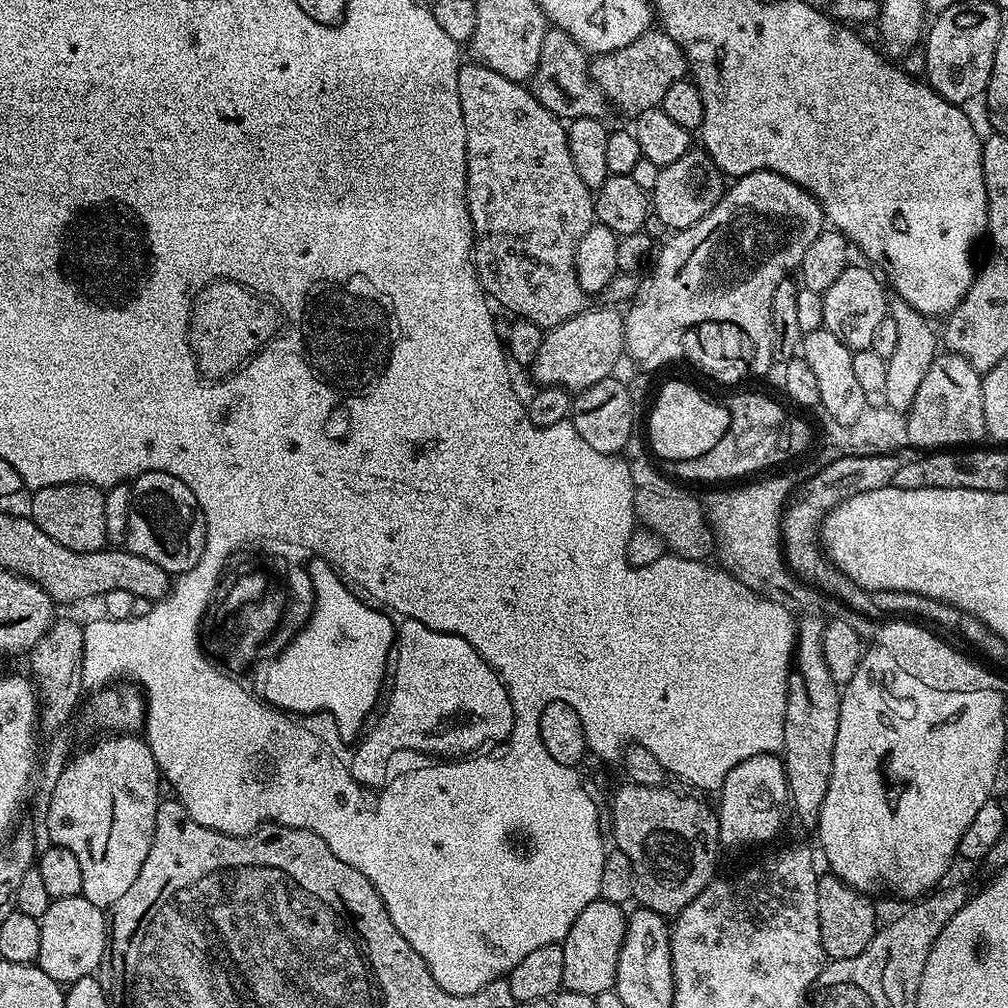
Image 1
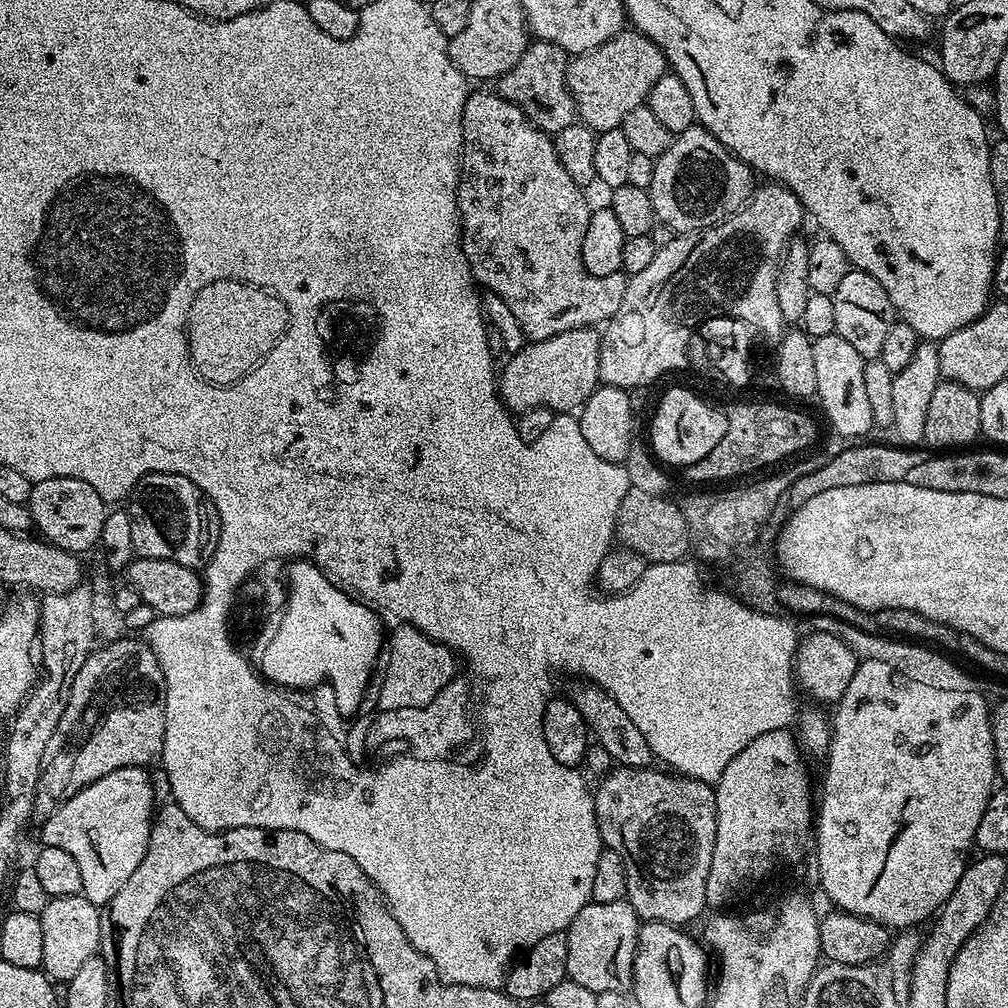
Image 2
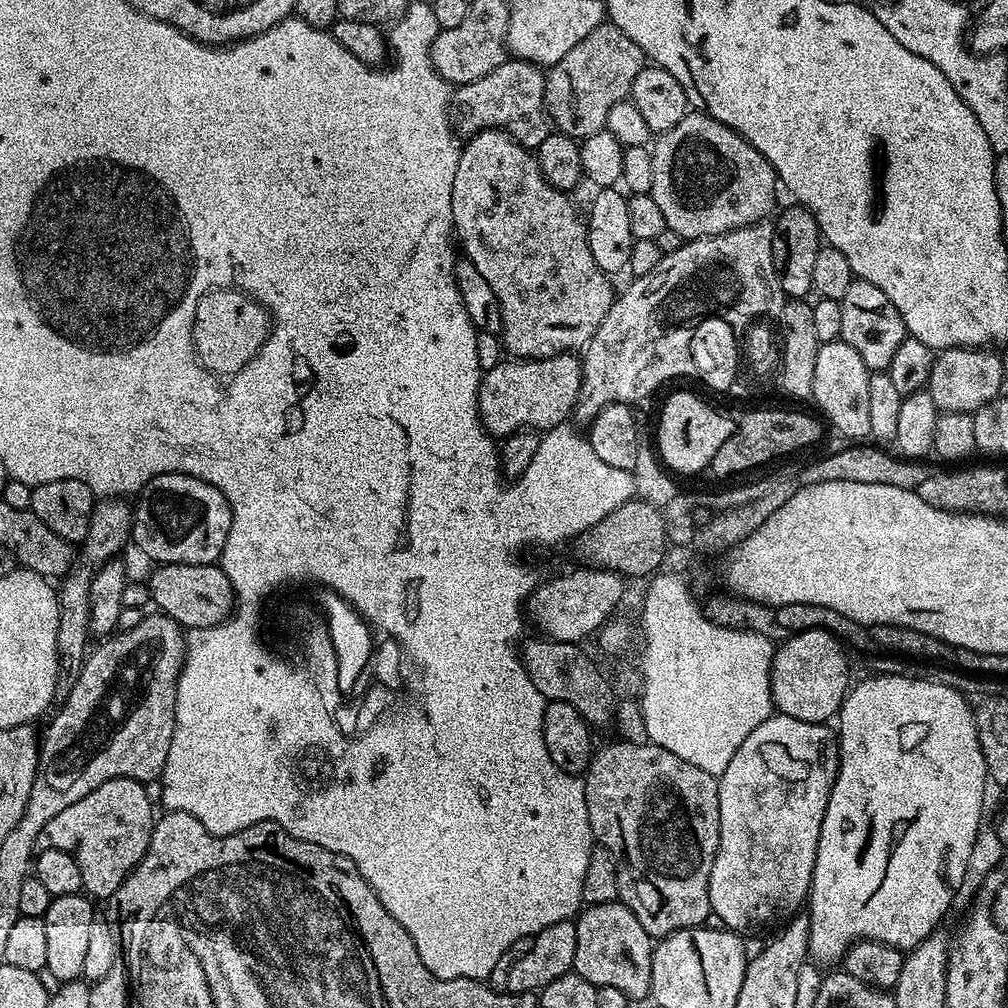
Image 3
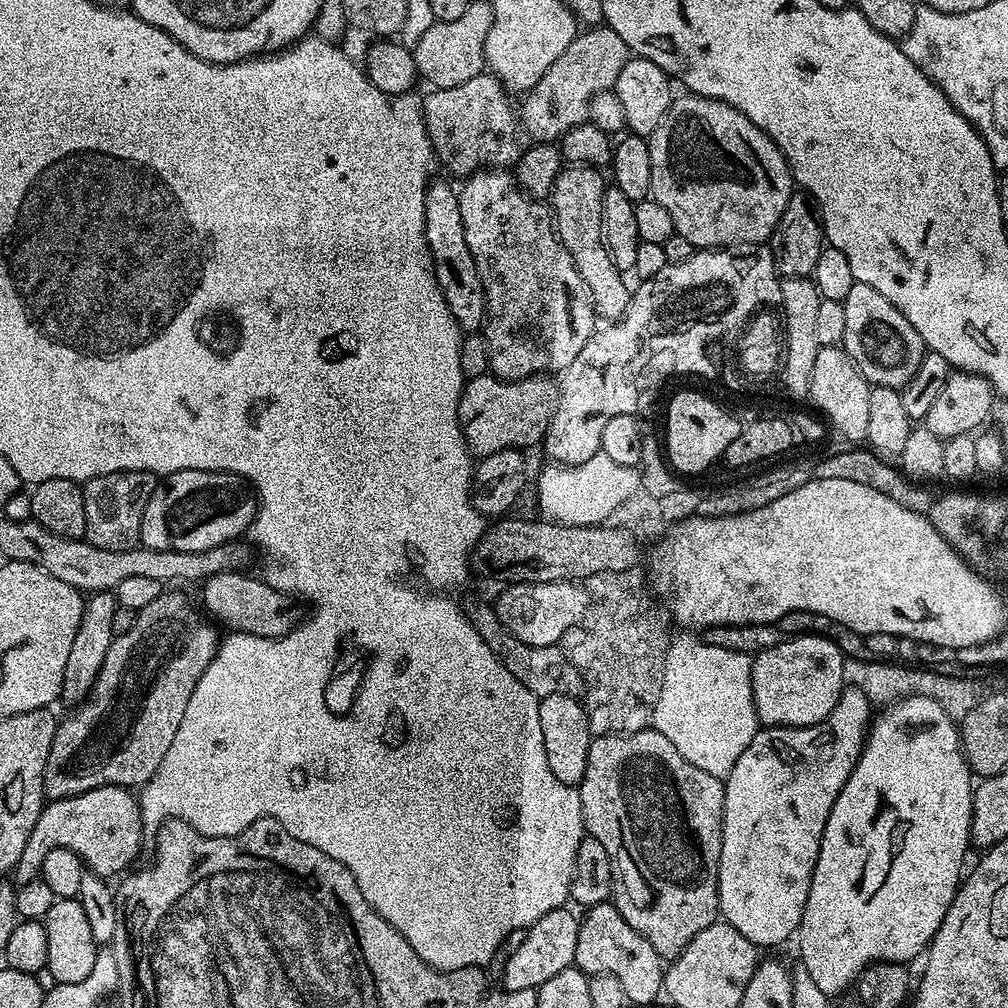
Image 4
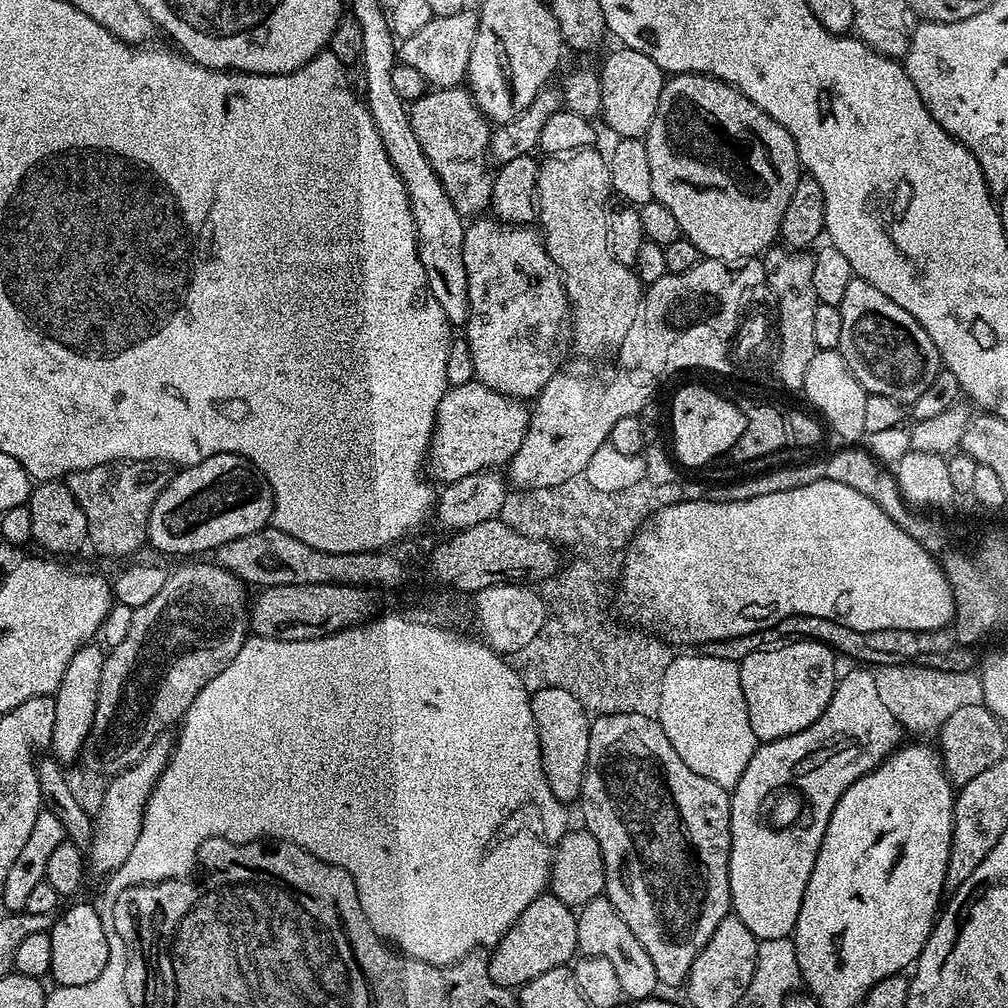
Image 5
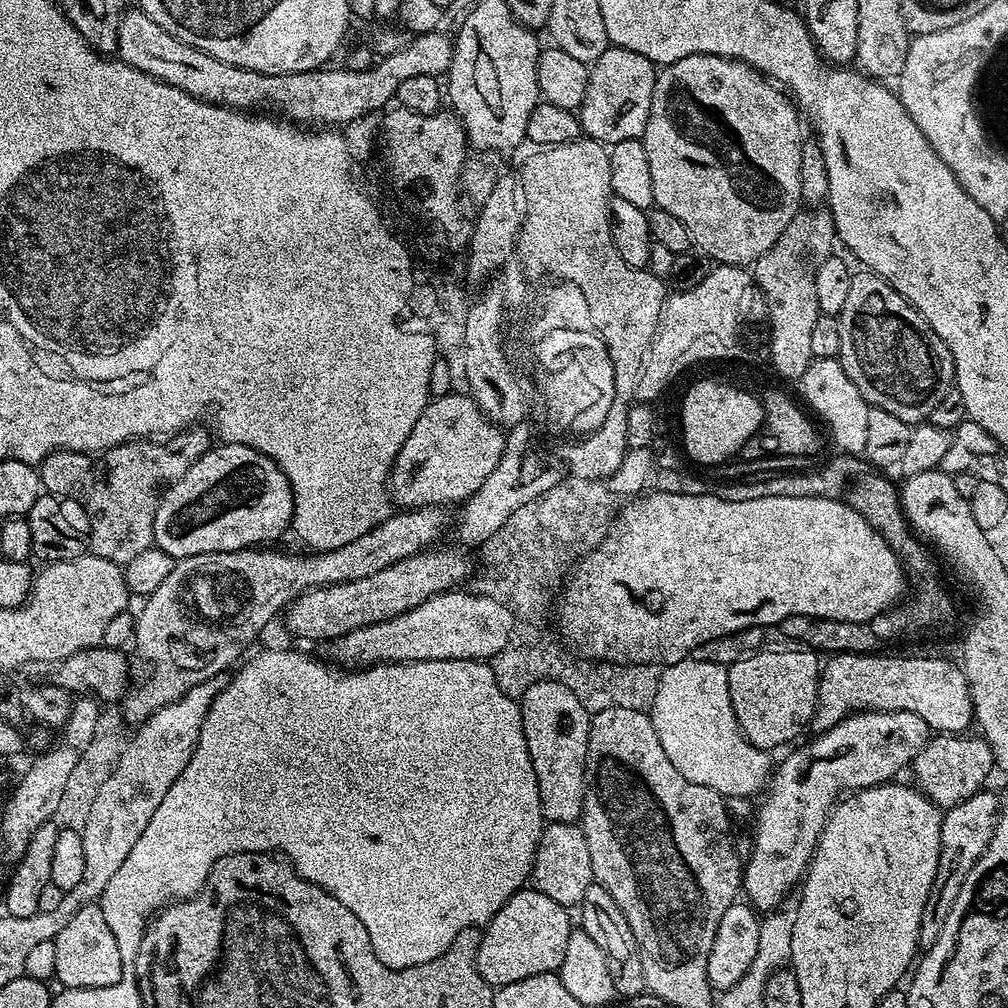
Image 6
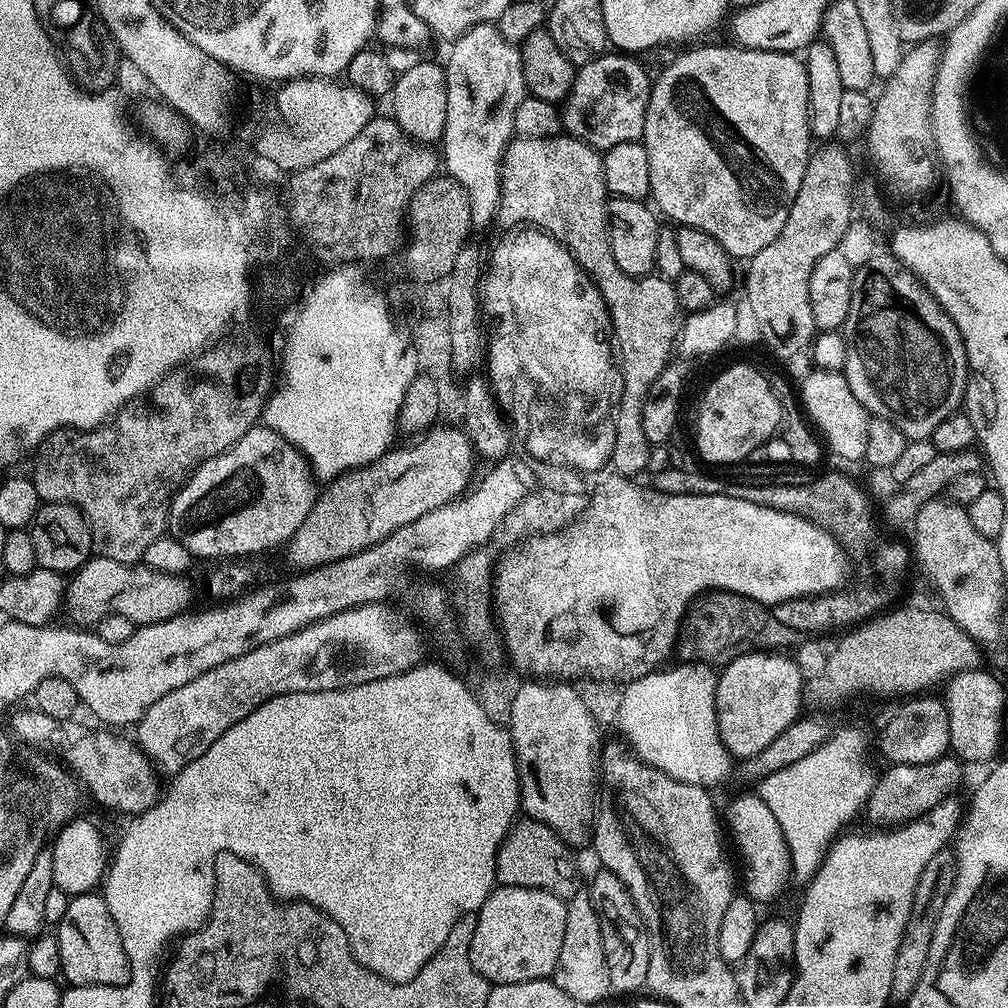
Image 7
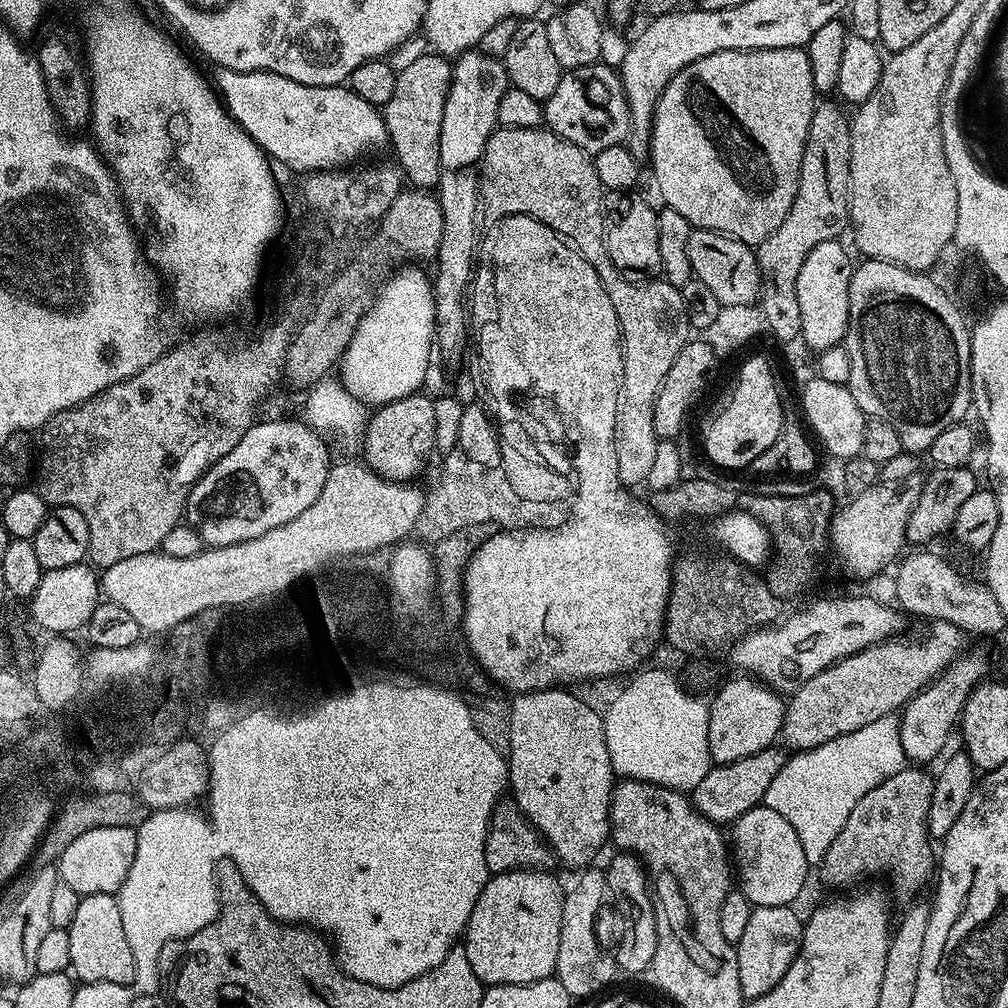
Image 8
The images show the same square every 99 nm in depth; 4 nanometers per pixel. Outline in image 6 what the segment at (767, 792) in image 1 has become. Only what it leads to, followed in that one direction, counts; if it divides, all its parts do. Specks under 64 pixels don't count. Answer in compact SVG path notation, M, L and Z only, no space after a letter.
M858 712L849 714L845 720L838 722L838 726L834 726L830 730L821 732L811 737L813 740L809 744L804 744L801 748L793 747L788 757L784 761L779 761L778 767L775 769L774 775L771 777L770 785L767 787L766 793L768 797L765 798L754 812L754 821L756 820L756 837L752 840L752 853L749 854L748 860L746 856L746 863L742 868L742 892L747 903L751 904L756 909L757 913L767 914L773 910L779 909L785 903L784 895L799 883L803 877L810 861L812 853L816 851L816 844L820 841L820 832L824 828L824 823L828 820L828 814L832 811L834 805L847 793L849 790L859 790L862 788L873 788L875 784L887 784L900 771L907 769L915 756L927 746L930 739L930 729L928 723L922 718L918 718L918 714L910 714L909 712Z

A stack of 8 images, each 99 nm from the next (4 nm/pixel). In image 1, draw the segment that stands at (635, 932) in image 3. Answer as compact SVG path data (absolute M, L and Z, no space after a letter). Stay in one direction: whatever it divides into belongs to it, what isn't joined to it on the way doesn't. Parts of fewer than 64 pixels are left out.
M602 899L590 902L590 906L574 918L574 926L570 926L562 941L562 978L567 991L595 997L615 989L618 956L626 938L627 925L628 912L621 905Z

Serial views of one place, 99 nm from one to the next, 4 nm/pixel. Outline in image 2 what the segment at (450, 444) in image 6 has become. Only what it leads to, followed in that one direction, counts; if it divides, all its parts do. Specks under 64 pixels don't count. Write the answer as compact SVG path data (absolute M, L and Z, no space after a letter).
M595 327L568 330L554 338L525 343L522 350L511 353L508 365L498 372L500 398L513 413L530 408L550 408L556 414L572 414L584 407L590 394L601 383L600 338Z

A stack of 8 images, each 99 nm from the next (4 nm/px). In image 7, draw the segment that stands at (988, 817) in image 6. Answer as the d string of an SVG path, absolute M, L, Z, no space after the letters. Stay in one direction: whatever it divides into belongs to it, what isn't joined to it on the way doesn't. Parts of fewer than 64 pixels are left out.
M945 846L926 862L926 870L918 878L918 886L914 890L914 900L910 906L910 916L906 922L906 930L902 934L902 942L898 946L898 954L894 954L894 972L892 978L893 1001L907 1001L922 978L922 970L926 970L926 962L930 958L930 942L934 938L934 926L938 926L938 918L942 914L942 906L950 894L956 877L956 854L951 847Z

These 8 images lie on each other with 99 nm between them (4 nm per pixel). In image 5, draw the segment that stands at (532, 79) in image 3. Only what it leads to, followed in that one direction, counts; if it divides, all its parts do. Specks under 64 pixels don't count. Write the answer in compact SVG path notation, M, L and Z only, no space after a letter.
M467 87L437 88L429 90L417 100L407 105L408 121L414 128L414 138L418 138L418 146L422 146L422 154L434 166L434 174L444 183L450 202L454 202L454 210L465 218L476 218L489 211L492 203L492 181L494 172L490 167L488 144L491 142L493 125L472 97Z

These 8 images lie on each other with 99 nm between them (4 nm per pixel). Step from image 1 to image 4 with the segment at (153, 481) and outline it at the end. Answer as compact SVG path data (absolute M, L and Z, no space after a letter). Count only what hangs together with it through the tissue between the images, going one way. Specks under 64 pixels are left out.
M182 470L157 483L146 514L142 514L140 544L154 550L201 552L235 541L249 531L258 501L249 485L231 472Z

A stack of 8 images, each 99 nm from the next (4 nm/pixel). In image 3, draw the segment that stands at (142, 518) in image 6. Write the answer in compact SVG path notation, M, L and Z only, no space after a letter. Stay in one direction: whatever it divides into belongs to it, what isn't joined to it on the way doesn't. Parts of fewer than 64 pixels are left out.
M100 498L93 503L90 514L90 530L86 530L86 538L82 542L84 548L84 564L88 569L73 567L67 576L63 577L59 585L58 595L60 597L60 613L58 614L58 654L60 655L60 670L64 674L75 674L84 665L86 653L89 651L90 633L88 631L88 609L68 608L72 600L87 597L88 581L90 579L89 570L97 566L108 563L109 560L119 557L120 551L124 547L129 547L132 535L132 514L133 505L124 498Z

